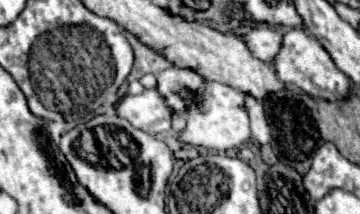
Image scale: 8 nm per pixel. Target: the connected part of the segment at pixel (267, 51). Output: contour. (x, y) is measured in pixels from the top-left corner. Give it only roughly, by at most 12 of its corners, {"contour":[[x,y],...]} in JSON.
{"contour":[[258,26],[242,36],[248,50],[270,64],[282,34]]}

